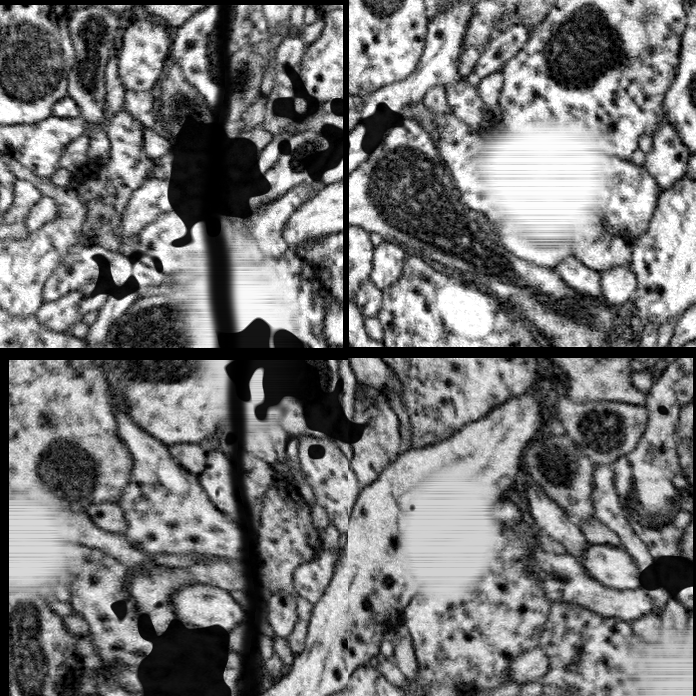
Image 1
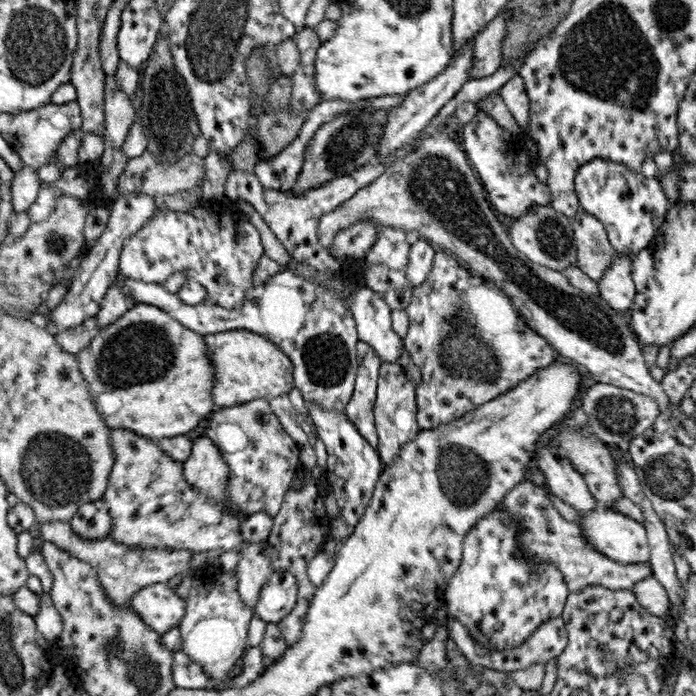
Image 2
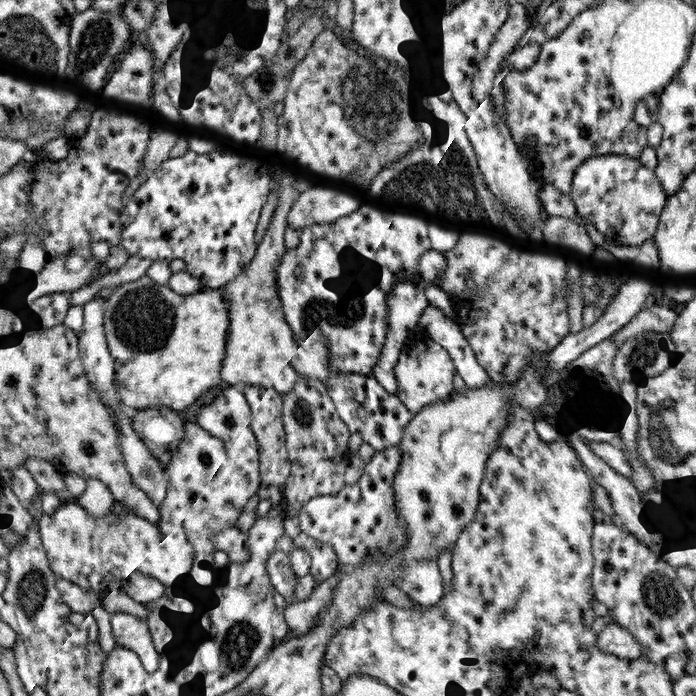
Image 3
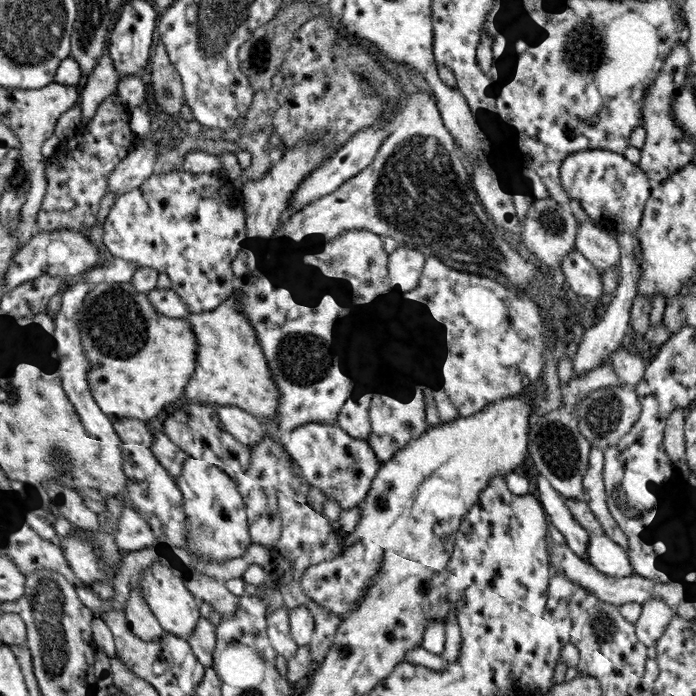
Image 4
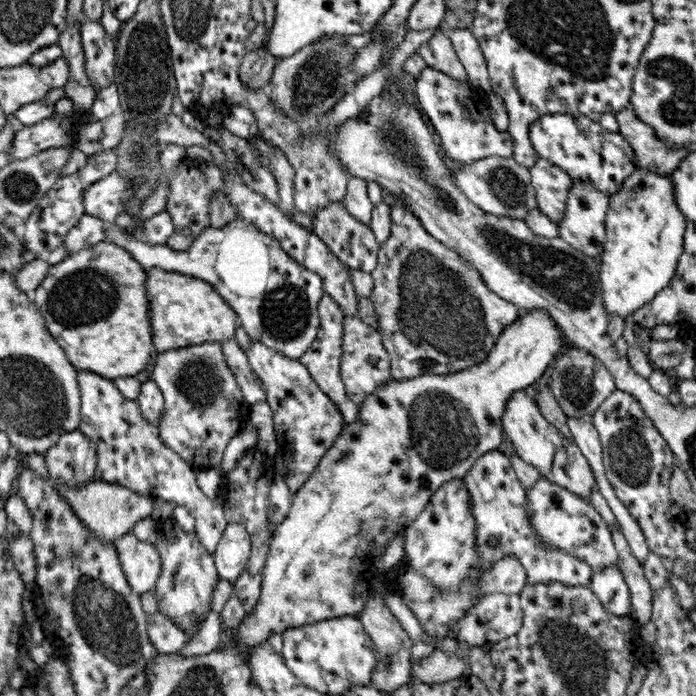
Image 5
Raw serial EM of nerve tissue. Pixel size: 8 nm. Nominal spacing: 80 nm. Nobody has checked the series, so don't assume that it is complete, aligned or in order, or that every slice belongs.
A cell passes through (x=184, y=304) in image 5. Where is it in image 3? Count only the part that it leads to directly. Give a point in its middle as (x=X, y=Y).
(x=262, y=346)

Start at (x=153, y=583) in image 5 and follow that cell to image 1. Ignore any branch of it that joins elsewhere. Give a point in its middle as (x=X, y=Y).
(x=207, y=606)

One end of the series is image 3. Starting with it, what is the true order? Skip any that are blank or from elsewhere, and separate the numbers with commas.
3, 4, 1, 2, 5

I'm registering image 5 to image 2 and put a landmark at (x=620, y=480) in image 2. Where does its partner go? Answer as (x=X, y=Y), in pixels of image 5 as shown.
(x=578, y=459)

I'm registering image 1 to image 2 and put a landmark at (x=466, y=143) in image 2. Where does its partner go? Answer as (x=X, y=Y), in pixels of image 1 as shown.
(x=436, y=141)

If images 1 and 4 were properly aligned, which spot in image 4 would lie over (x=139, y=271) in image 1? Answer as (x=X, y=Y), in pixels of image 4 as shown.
(x=102, y=253)

